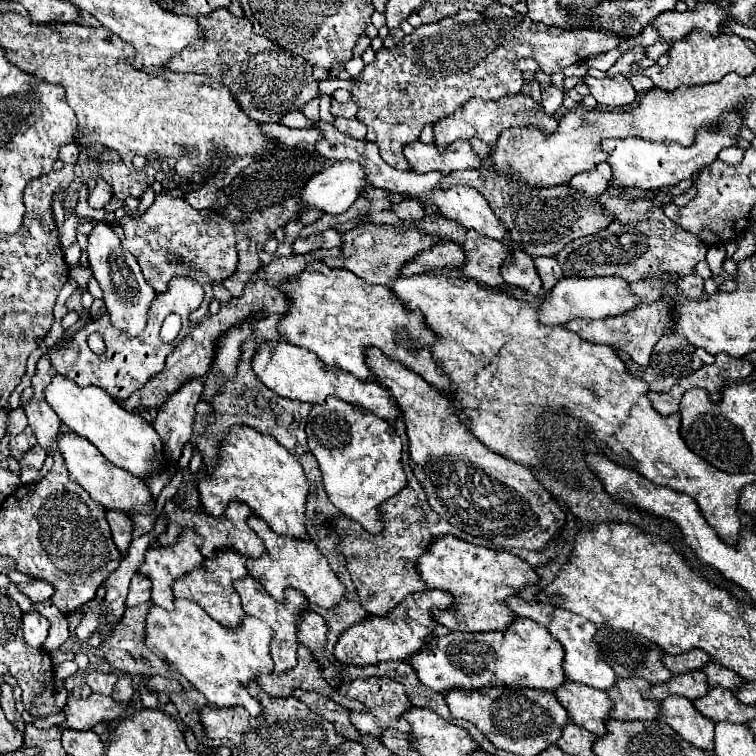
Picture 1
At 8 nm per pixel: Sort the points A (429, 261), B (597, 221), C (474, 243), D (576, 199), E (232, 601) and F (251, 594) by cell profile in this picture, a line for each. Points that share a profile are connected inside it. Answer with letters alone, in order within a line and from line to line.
A
B D
C
E
F

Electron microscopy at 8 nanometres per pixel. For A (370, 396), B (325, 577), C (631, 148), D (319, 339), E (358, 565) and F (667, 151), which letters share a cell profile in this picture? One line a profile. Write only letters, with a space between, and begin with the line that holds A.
A
B
C F
D
E

